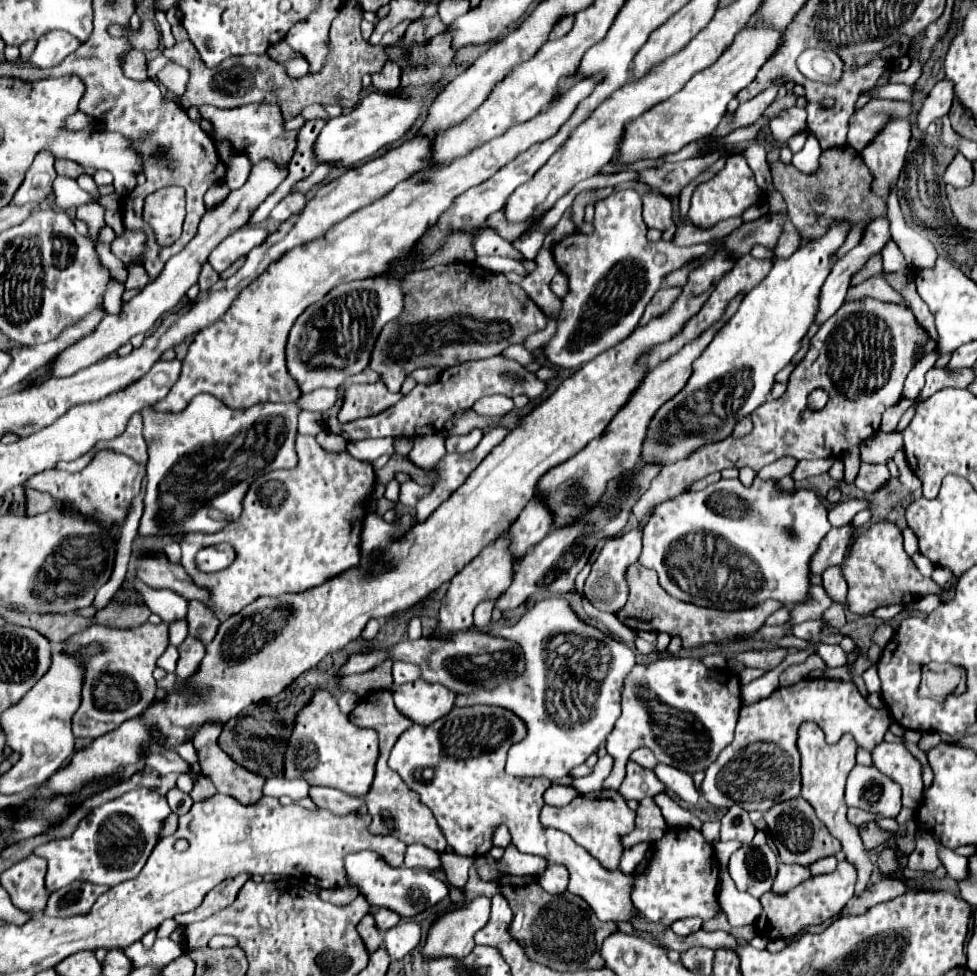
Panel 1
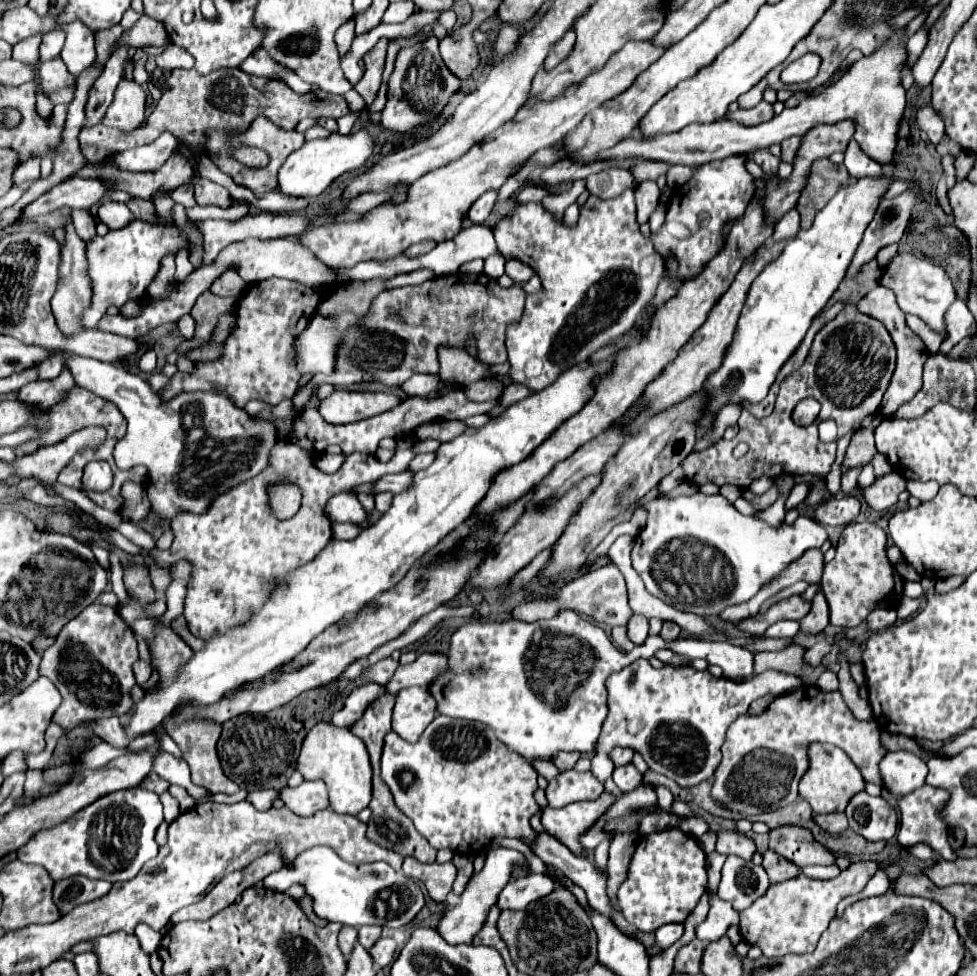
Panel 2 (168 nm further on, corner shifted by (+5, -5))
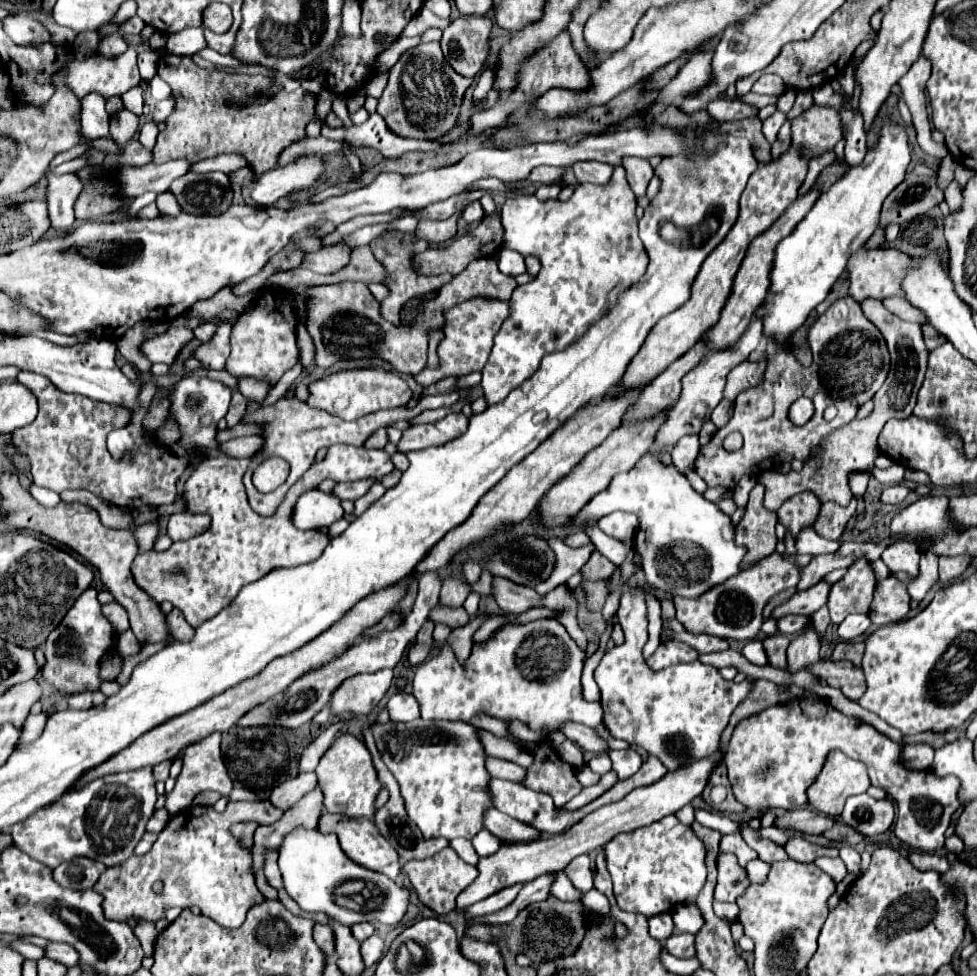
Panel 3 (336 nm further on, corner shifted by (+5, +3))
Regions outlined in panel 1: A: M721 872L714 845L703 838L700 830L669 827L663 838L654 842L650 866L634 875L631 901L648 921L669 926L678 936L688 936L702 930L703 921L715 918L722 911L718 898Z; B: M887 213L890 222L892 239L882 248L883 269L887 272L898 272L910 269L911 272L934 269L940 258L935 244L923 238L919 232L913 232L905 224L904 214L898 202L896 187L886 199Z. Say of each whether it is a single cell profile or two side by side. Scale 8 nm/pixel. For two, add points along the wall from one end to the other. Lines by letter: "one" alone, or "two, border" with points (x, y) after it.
A: two, border (702, 921), (697, 916), (685, 917), (677, 919), (670, 927)
B: two, border (892, 238), (900, 249), (907, 267)

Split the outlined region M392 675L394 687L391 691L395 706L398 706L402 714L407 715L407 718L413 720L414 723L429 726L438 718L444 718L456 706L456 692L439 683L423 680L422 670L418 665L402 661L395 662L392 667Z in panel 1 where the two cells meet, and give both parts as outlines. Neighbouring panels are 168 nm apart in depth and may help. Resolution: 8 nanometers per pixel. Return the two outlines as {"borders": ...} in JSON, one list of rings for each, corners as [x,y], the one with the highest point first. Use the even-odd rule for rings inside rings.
{"borders":[[[[402,661],[395,662],[392,667],[394,685],[401,685],[412,680],[422,679],[420,666]]],[[[423,679],[394,685],[391,691],[395,706],[402,714],[422,726],[429,726],[438,718],[444,718],[456,706],[454,690]]]]}

